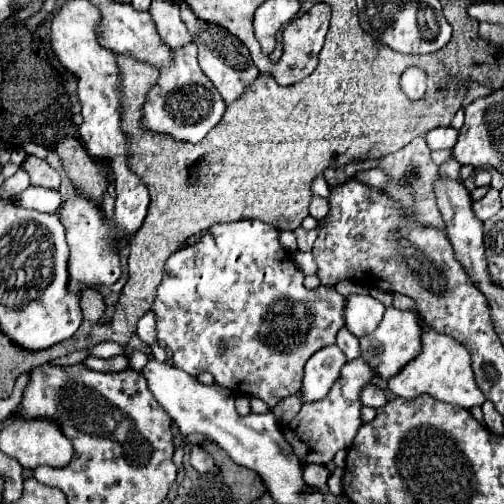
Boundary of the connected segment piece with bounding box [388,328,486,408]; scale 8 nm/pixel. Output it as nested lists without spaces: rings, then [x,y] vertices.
[[[430,328],[426,330],[426,348],[420,352],[420,356],[416,356],[416,360],[406,364],[396,376],[388,380],[388,388],[396,396],[412,398],[420,394],[430,394],[440,402],[462,408],[474,408],[486,400],[474,382],[472,360],[468,356],[468,350],[458,340],[448,338],[446,334],[434,332]]]

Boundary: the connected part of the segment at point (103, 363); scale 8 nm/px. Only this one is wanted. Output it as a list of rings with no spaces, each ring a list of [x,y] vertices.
[[[123,355],[109,359],[88,357],[82,364],[89,369],[99,372],[119,372],[128,368],[128,358]]]

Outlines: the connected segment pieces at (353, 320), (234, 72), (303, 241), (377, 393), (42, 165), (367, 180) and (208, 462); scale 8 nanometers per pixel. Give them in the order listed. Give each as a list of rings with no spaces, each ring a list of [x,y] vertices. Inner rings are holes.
[[[364,294],[346,296],[344,320],[346,320],[346,328],[356,338],[364,338],[372,334],[378,328],[382,316],[384,316],[384,306],[372,296],[364,296]]]
[[[180,4],[180,8],[182,8],[182,20],[186,22],[188,30],[192,32],[194,44],[198,46],[198,64],[200,64],[202,72],[212,80],[212,84],[222,94],[226,104],[236,102],[240,96],[244,96],[244,92],[248,92],[248,88],[254,84],[256,76],[260,74],[260,70],[254,66],[254,62],[250,58],[248,48],[236,36],[232,36],[228,30],[224,30],[216,24],[206,24],[206,22],[198,20],[186,4]]]
[[[296,228],[296,230],[294,230],[294,236],[296,236],[296,240],[298,240],[298,250],[300,250],[300,252],[310,252],[312,246],[314,246],[314,240],[316,240],[316,236],[318,236],[318,232],[320,232],[320,228],[316,228],[316,230]]]
[[[370,384],[370,386],[366,386],[364,390],[362,390],[362,404],[364,406],[370,406],[370,408],[382,408],[384,404],[388,402],[388,398],[386,398],[386,394],[384,394],[384,390],[380,388],[380,386],[374,386],[374,384]]]
[[[28,156],[20,168],[24,168],[28,172],[32,186],[44,186],[44,188],[58,188],[60,186],[60,174],[42,158]]]
[[[372,168],[372,170],[364,170],[364,172],[356,174],[354,178],[356,178],[358,182],[370,186],[370,188],[380,188],[380,186],[384,186],[384,182],[386,182],[386,176],[384,176],[380,170],[376,170],[376,168]]]
[[[194,446],[194,448],[192,448],[190,464],[192,464],[200,474],[216,474],[216,464],[212,462],[210,454],[206,454],[200,446]]]

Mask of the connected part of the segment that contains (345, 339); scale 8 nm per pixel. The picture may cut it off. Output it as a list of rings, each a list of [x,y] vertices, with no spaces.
[[[338,332],[338,348],[344,352],[348,360],[354,360],[360,356],[360,342],[350,334],[350,332]]]

